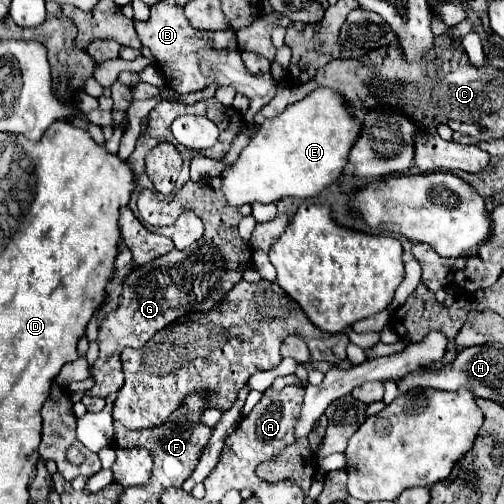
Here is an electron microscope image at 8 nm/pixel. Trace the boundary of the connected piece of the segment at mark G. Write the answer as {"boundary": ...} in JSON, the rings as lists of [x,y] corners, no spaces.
{"boundary":[[[219,178],[187,182],[177,196],[183,204],[179,206],[177,202],[175,208],[193,210],[203,220],[205,234],[183,252],[171,250],[149,264],[135,266],[125,278],[121,304],[117,310],[111,310],[99,326],[99,358],[91,366],[95,384],[85,392],[87,396],[109,398],[117,394],[117,390],[123,386],[123,370],[119,370],[119,354],[123,348],[143,348],[155,332],[167,328],[177,318],[215,308],[223,300],[225,292],[243,280],[243,272],[249,268],[245,262],[253,262],[253,248],[239,236],[237,228],[241,218],[251,214],[251,206],[231,208],[219,192]]]}

